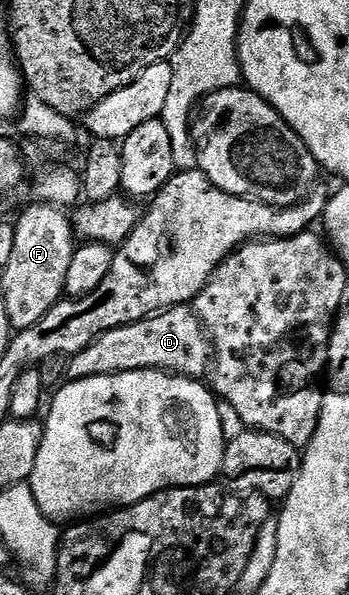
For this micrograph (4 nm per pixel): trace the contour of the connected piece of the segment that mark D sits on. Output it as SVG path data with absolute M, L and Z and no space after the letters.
M189 307L167 308L147 320L125 324L100 334L84 350L69 357L66 380L83 380L135 372L141 368L157 368L176 376L202 378L212 360L212 341L207 329Z

